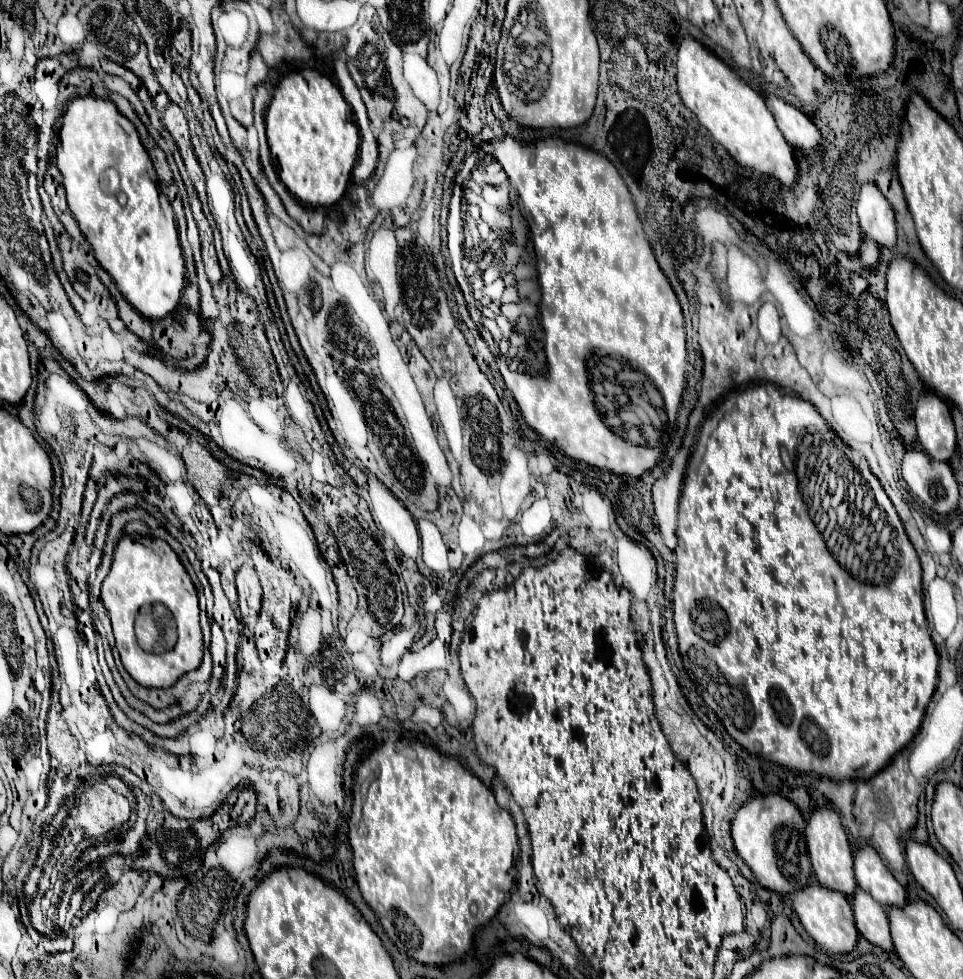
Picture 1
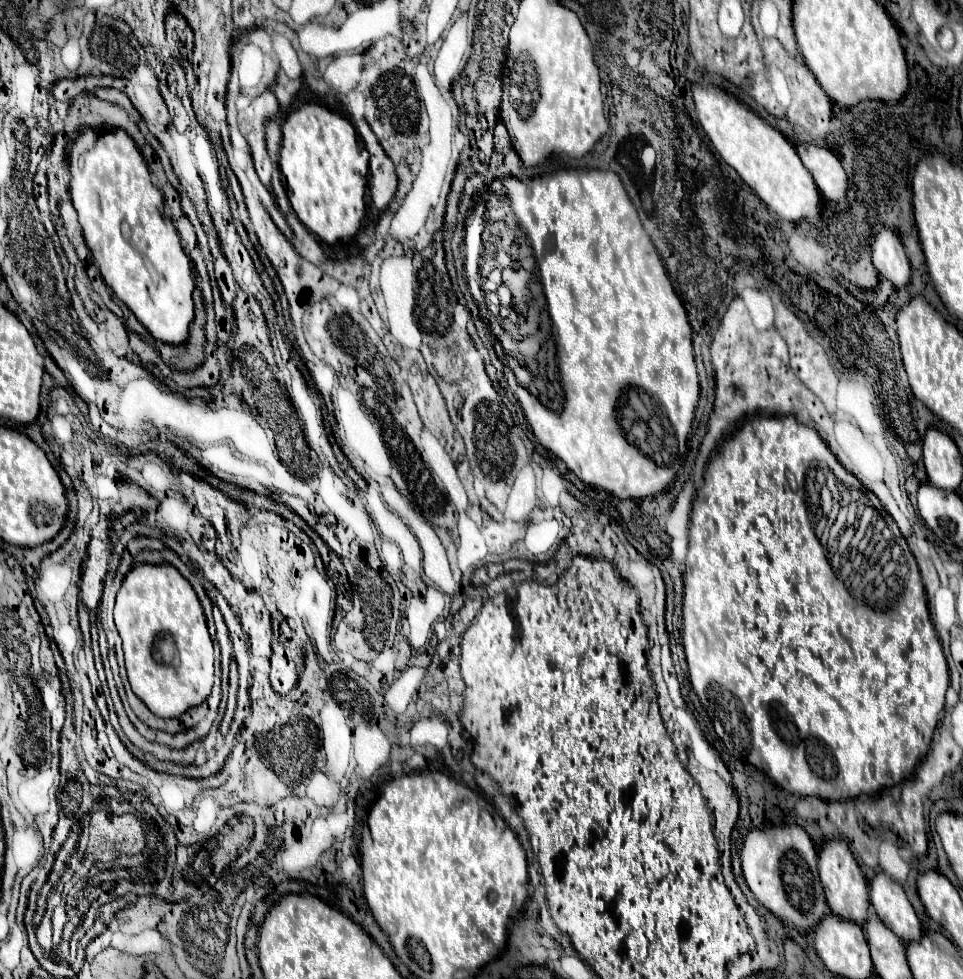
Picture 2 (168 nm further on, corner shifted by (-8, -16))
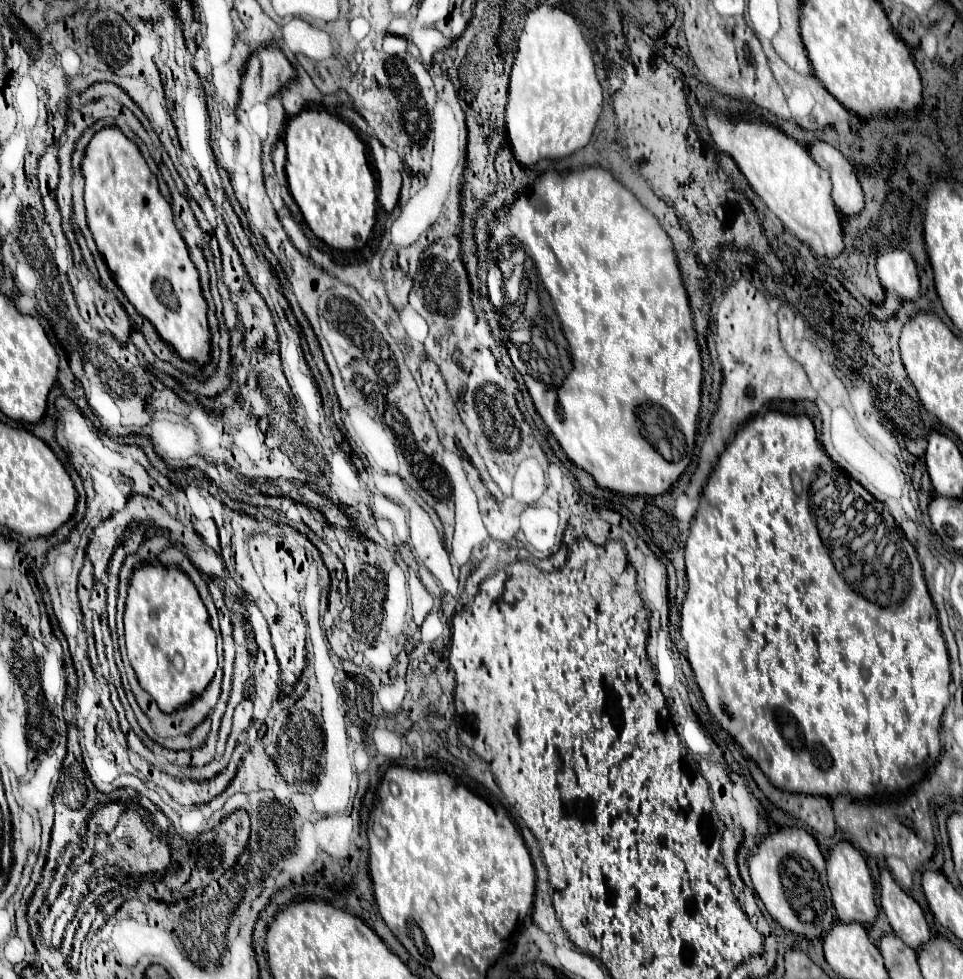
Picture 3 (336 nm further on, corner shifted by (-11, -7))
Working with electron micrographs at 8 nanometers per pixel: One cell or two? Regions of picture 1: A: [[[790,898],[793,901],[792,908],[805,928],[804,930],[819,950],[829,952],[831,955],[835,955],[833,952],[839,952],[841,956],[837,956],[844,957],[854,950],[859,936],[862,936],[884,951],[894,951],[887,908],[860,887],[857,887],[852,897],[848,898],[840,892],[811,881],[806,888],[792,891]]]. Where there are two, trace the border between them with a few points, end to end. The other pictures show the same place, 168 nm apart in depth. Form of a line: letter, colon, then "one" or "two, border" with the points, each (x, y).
A: two, border (849, 898), (854, 925), (860, 935)

